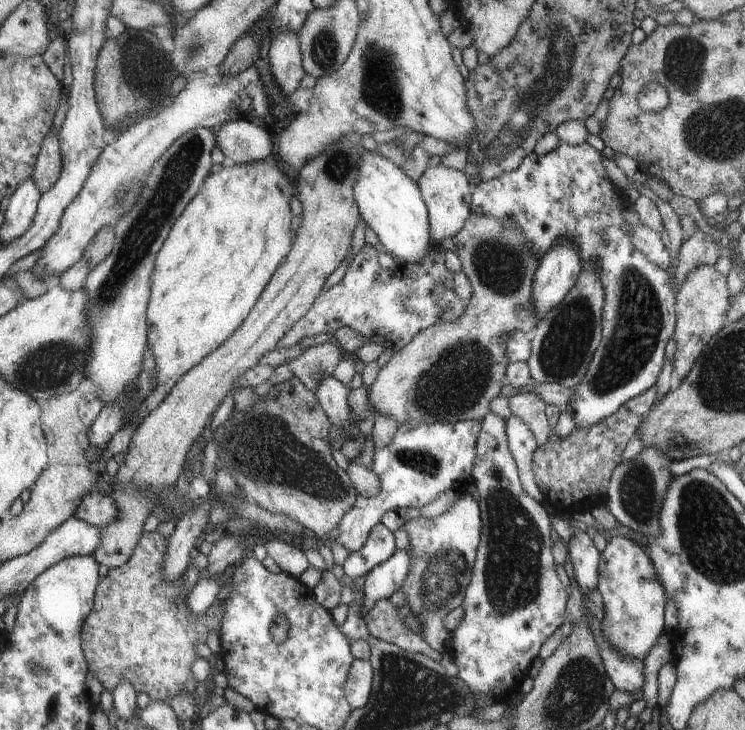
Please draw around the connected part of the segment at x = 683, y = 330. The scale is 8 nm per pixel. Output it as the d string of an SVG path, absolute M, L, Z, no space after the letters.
M697 264L693 270L685 274L685 280L681 282L681 288L677 292L677 334L673 334L673 340L677 342L677 352L673 356L673 370L677 372L679 380L693 370L693 362L703 354L705 346L721 330L725 328L727 314L729 314L729 288L727 288L727 276L715 270L713 264Z

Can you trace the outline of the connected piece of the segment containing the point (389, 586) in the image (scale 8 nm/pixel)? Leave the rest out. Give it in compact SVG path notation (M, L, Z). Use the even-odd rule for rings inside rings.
M407 548L397 550L391 558L387 558L383 564L377 564L371 572L365 576L363 586L363 612L367 612L377 598L391 598L397 590L401 590L411 564L411 552Z

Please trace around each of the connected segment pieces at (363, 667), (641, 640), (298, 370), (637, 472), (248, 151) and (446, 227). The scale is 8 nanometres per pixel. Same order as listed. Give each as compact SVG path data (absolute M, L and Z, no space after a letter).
M353 660L343 690L351 710L359 710L365 706L365 702L369 702L369 694L373 690L373 666L369 660Z
M609 536L605 550L601 552L601 564L597 574L597 592L603 598L603 618L597 622L601 638L623 660L641 662L649 652L657 636L663 630L665 596L663 586L657 580L653 562L641 548L637 548L625 536Z
M331 338L329 342L325 344L317 344L317 346L311 346L307 348L305 352L301 352L301 356L293 358L287 362L287 368L289 372L295 376L295 378L301 378L309 390L317 390L317 382L323 378L323 376L329 376L333 374L333 368L337 366L337 362L341 360L341 348L339 344Z
M645 448L635 458L621 462L621 466L613 470L605 502L609 514L613 514L617 522L623 524L623 528L639 530L645 534L659 532L657 518L661 514L661 502L665 502L665 488L669 486L669 472L665 470L667 462L669 460L655 448Z
M227 122L217 130L217 136L221 152L233 164L249 164L275 154L269 132L255 122Z
M435 166L427 168L419 182L417 188L421 188L421 196L429 208L429 230L433 232L433 242L439 246L443 238L453 238L461 228L465 228L465 222L469 220L469 214L473 212L473 184L471 180L459 172L459 170L449 170L445 166Z

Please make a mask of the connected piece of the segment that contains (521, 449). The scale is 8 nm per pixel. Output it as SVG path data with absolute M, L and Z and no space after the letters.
M513 416L505 424L507 424L507 450L517 466L521 488L537 502L545 502L543 492L539 490L535 472L533 472L533 452L537 450L533 434L529 432L529 428L523 422L519 422Z

